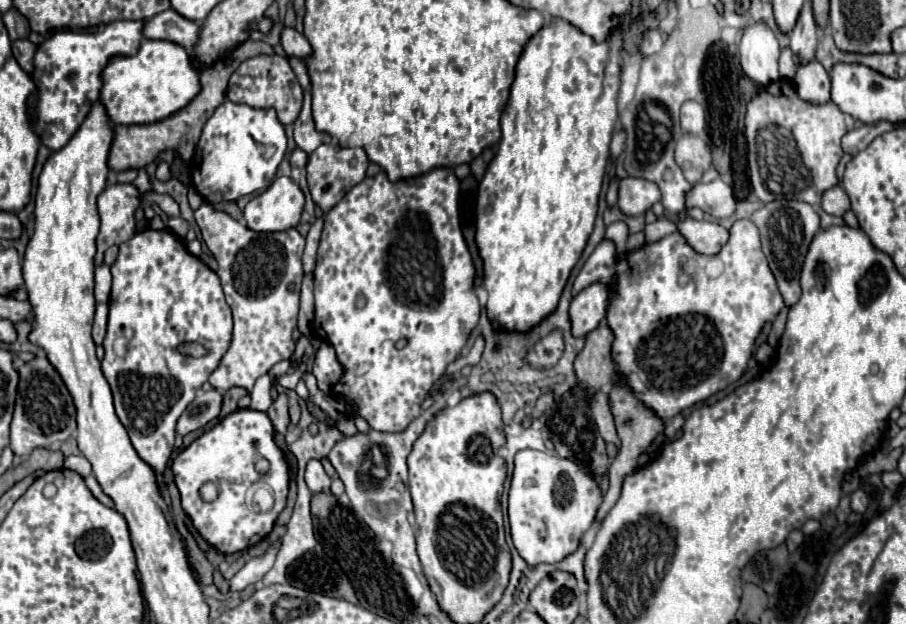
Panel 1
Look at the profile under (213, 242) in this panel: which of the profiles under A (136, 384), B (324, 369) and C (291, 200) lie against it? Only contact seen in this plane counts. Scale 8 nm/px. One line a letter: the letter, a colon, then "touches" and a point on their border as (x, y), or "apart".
A: touches (232, 324)
B: apart
C: touches (263, 231)

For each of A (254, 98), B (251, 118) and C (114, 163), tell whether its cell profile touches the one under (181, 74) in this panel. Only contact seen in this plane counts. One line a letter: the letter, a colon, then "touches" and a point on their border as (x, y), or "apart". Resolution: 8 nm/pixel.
A: apart
B: apart
C: touches (170, 114)

